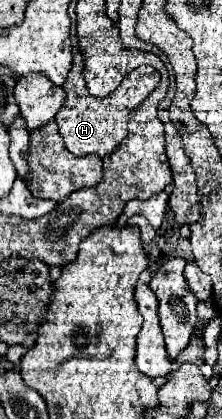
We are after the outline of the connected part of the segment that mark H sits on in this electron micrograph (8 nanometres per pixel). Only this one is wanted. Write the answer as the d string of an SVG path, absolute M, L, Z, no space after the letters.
M74 50L72 54L74 54L74 64L66 76L64 86L62 86L68 96L66 96L66 102L54 120L56 120L58 130L66 142L66 148L74 156L98 154L100 158L104 158L126 138L126 122L130 118L130 112L136 110L140 106L140 102L144 98L148 98L148 94L158 86L160 74L156 68L148 66L148 74L138 74L138 88L118 88L114 94L110 94L106 98L94 98L88 94L86 82L82 78L84 62L80 58L80 52Z

